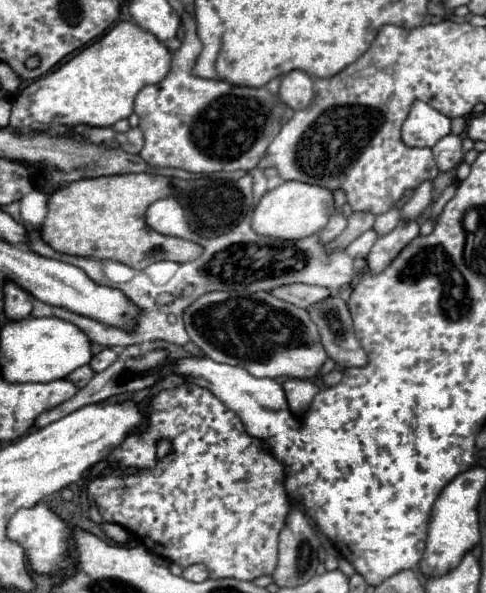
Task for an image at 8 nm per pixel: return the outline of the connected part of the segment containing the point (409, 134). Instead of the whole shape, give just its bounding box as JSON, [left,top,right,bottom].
[401,101,451,147]

